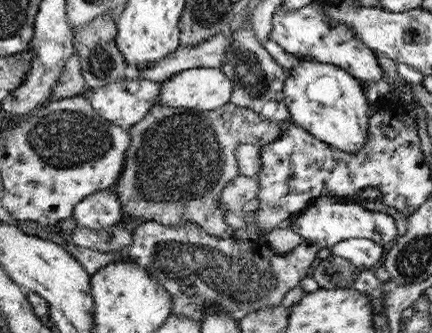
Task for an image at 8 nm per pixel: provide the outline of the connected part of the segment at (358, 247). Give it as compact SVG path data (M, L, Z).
M346 239L334 244L324 253L339 255L354 264L359 271L374 268L382 259L384 247L370 239Z

